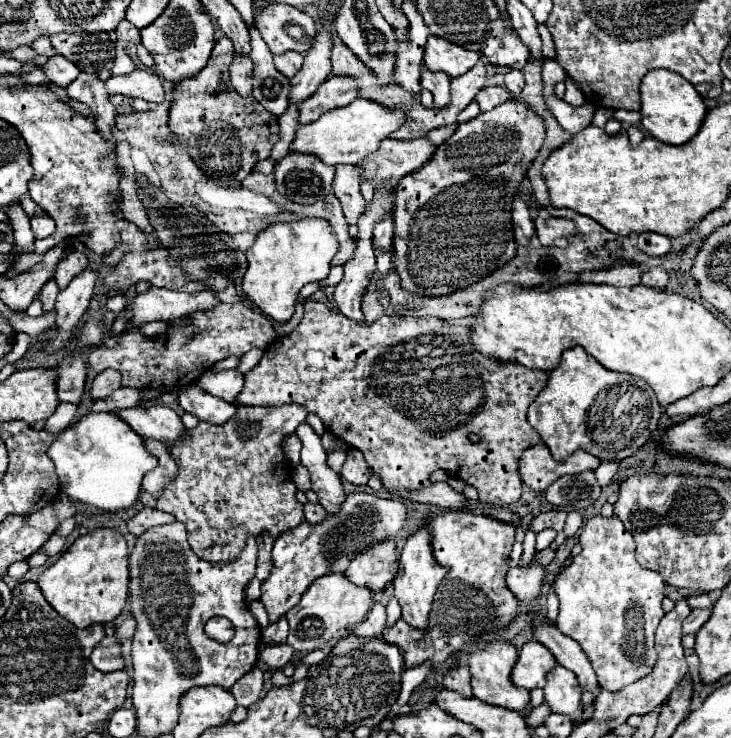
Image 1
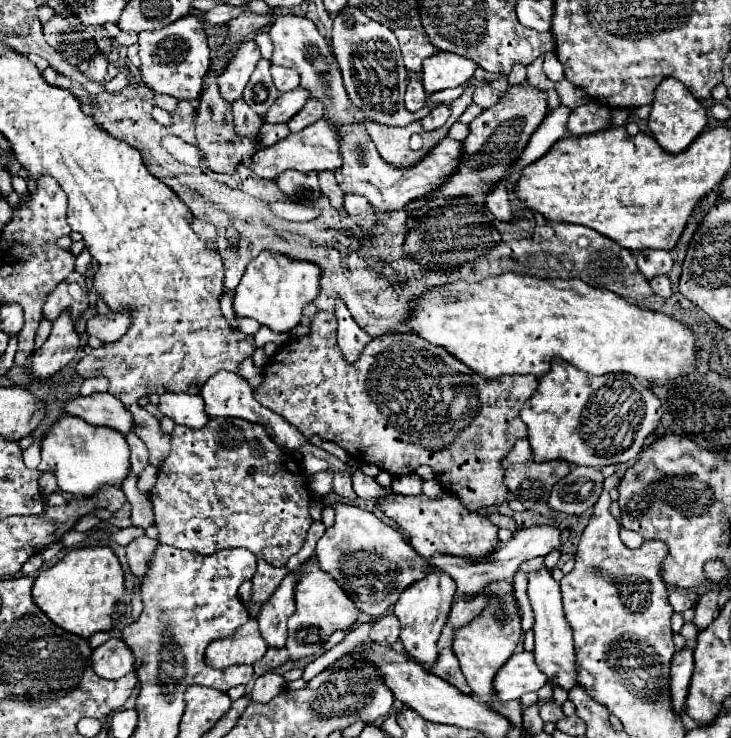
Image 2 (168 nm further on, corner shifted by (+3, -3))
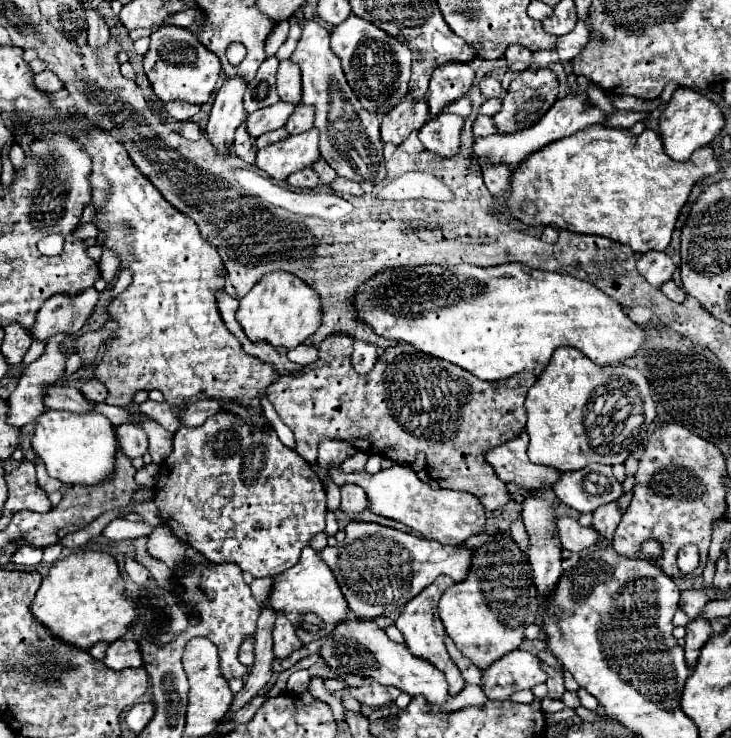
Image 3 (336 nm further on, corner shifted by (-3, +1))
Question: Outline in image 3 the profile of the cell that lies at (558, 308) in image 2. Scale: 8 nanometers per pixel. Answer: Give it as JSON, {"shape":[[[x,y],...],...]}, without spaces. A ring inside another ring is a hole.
{"shape":[[[435,264],[417,268],[385,268],[355,290],[353,308],[357,312],[357,320],[371,326],[375,334],[387,340],[407,342],[417,352],[451,362],[487,382],[497,382],[523,370],[541,374],[559,346],[577,348],[595,364],[607,366],[635,356],[645,342],[645,332],[629,320],[623,308],[589,282],[519,264],[501,264],[491,268],[473,264],[457,264],[449,268]]]}

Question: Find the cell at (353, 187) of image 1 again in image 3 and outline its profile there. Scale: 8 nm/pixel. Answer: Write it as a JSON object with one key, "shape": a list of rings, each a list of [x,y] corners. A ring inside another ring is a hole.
{"shape":[[[319,158],[319,160],[315,160],[313,162],[313,166],[311,166],[315,172],[317,172],[317,176],[319,176],[319,180],[323,182],[323,184],[329,184],[329,182],[333,182],[335,178],[337,178],[337,174],[335,174],[335,170],[323,160],[323,158]]]}

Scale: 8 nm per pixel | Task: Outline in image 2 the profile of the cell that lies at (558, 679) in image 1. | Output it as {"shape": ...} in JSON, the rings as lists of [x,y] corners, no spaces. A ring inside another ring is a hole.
{"shape":[[[541,568],[537,572],[529,574],[529,588],[527,588],[531,608],[535,614],[535,662],[539,670],[547,676],[547,682],[551,686],[559,686],[563,690],[571,690],[577,686],[577,664],[575,664],[575,650],[573,650],[573,638],[571,638],[571,628],[563,618],[563,608],[561,608],[561,592],[559,592],[559,582],[551,578],[551,572],[547,568]]]}

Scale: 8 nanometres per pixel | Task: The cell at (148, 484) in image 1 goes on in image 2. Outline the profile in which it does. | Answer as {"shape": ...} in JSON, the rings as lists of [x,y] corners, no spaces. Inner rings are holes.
{"shape":[[[127,434],[125,438],[131,448],[131,470],[135,474],[141,474],[149,466],[149,452],[137,434]]]}

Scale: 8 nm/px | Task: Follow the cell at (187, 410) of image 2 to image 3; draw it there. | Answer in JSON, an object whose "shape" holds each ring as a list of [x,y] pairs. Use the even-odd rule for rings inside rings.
{"shape":[[[147,400],[147,402],[143,402],[143,404],[139,406],[139,410],[141,410],[143,416],[147,416],[147,418],[151,418],[153,422],[161,424],[161,426],[163,426],[167,432],[171,432],[171,434],[175,434],[175,430],[179,428],[179,420],[175,418],[175,406],[171,406],[169,402],[157,404],[157,402]]]}

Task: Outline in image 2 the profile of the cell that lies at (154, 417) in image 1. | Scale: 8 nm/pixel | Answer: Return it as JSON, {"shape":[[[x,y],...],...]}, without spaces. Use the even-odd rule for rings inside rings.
{"shape":[[[111,394],[77,396],[65,404],[65,410],[93,426],[109,426],[119,430],[121,434],[129,434],[135,430],[133,414]]]}

